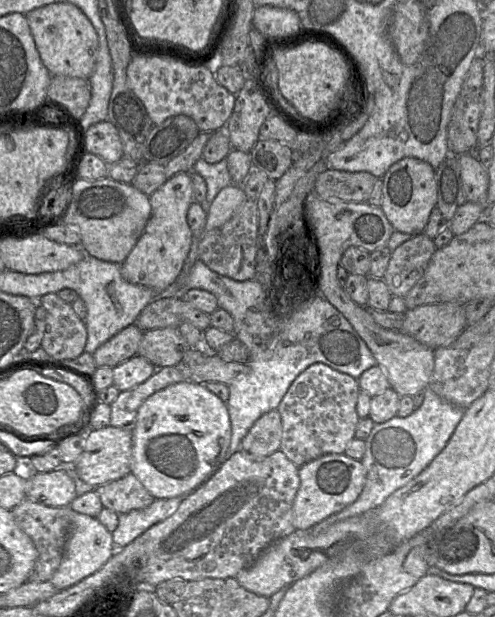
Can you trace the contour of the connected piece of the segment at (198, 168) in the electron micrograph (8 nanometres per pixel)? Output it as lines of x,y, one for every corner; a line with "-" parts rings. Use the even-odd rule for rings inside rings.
201,157
194,165
193,172
199,174
205,180
207,186
206,199
201,203
206,214
214,198
223,188
237,186
233,184
229,174
227,158
215,164
208,164

